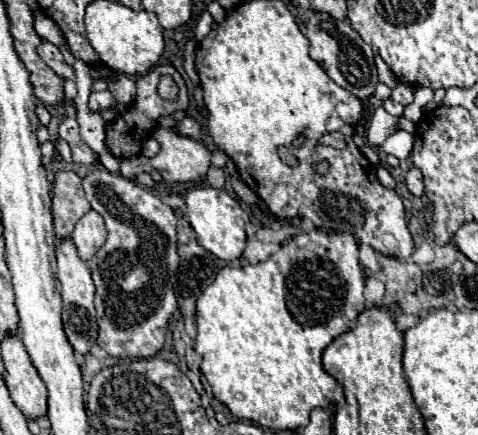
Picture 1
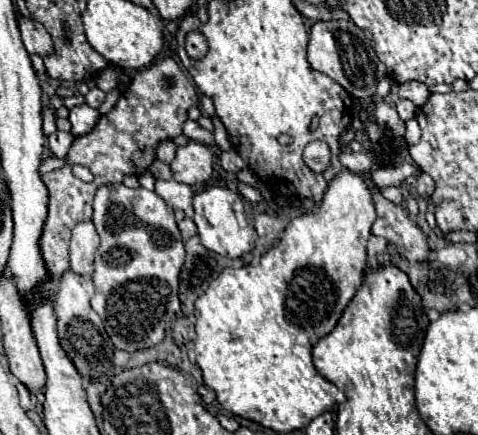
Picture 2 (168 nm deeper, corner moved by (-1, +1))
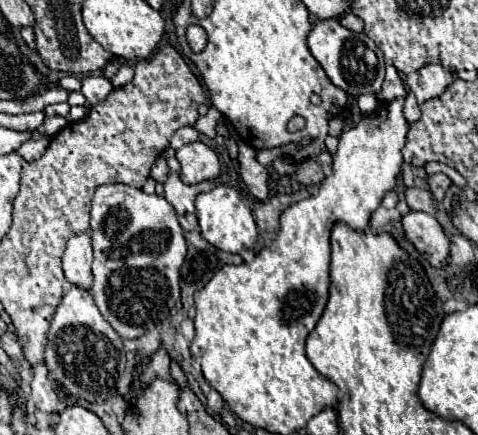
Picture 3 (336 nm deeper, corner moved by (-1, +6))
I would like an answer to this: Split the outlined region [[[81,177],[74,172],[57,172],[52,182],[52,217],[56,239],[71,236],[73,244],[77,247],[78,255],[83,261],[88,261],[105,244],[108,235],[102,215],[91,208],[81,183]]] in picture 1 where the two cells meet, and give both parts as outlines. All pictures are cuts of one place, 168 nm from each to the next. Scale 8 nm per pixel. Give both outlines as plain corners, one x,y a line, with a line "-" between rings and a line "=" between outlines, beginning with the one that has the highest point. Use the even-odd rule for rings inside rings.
64,170
57,172
52,182
52,217
56,239
70,236
79,219
92,209
81,179
71,170
=
92,208
75,224
70,236
78,255
83,261
88,261
105,244
107,235
102,215

